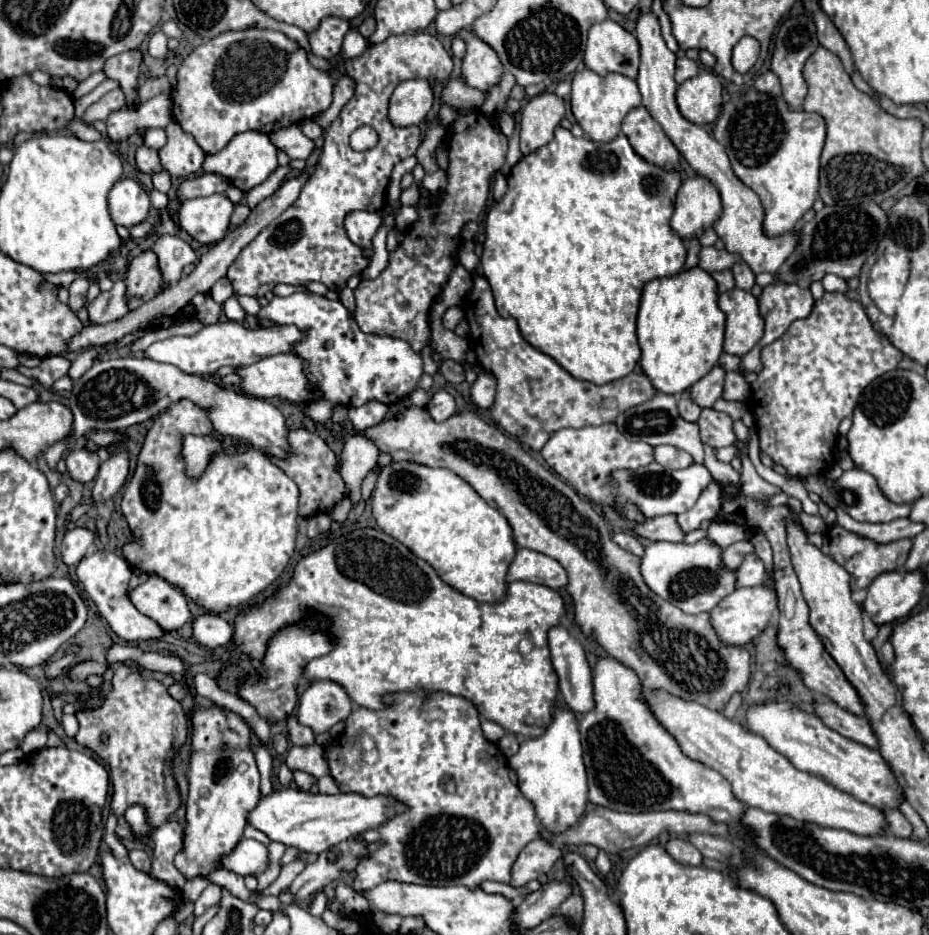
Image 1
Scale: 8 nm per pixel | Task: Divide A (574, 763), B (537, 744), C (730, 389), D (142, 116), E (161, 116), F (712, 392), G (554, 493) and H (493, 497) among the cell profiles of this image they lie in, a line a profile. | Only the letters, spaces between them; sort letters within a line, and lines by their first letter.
A B
C
D E
F
G H

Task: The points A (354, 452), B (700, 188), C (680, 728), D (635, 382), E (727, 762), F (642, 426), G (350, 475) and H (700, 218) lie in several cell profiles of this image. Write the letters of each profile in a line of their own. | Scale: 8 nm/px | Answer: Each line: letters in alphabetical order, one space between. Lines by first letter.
A G
B H
C E
D
F

